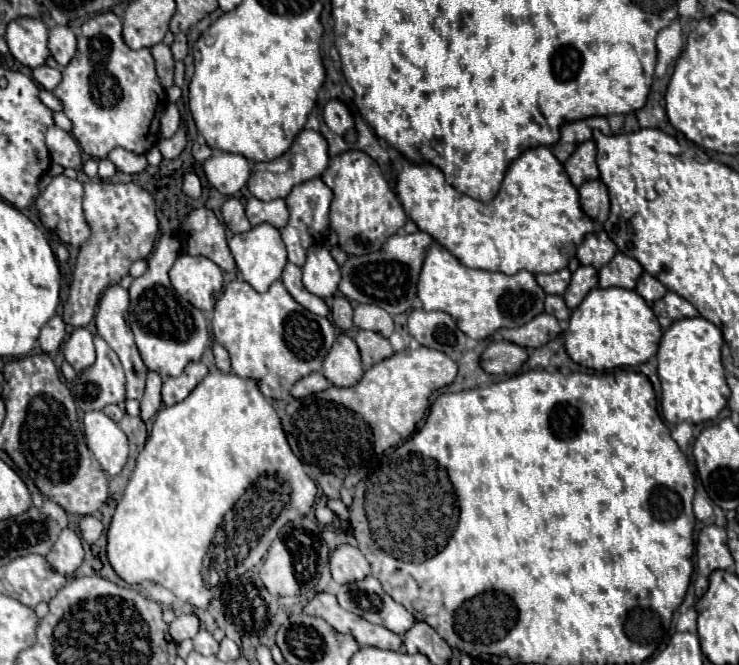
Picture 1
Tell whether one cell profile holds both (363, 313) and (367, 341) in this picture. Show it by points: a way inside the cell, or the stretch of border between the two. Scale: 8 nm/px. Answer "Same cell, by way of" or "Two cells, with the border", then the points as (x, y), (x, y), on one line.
Two cells, with the border (356, 330), (370, 330)

